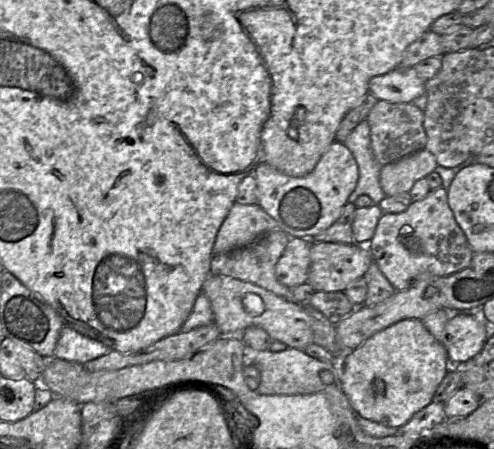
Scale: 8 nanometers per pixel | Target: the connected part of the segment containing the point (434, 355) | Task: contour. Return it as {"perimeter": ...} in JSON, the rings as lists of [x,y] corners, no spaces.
{"perimeter":[[[406,319],[375,333],[359,347],[343,355],[340,388],[356,415],[384,426],[400,428],[433,401],[436,389],[450,369],[451,364],[442,343],[427,330],[420,319]]]}

